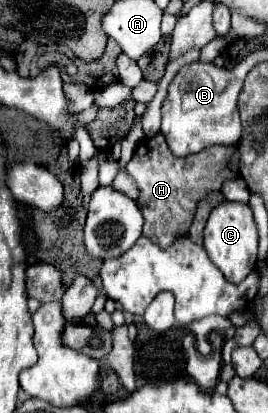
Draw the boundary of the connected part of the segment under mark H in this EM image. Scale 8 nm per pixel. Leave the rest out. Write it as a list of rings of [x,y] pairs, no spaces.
[[[157,135],[153,139],[143,139],[139,143],[133,159],[127,163],[127,171],[141,189],[137,205],[145,217],[143,235],[151,237],[151,241],[165,247],[171,245],[175,237],[185,235],[185,231],[191,227],[199,195],[211,189],[219,189],[223,181],[239,175],[239,151],[235,145],[209,147],[195,155],[175,157],[165,137]]]

